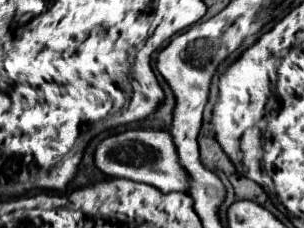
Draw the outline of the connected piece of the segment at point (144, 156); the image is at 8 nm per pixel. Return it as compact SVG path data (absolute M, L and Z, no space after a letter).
M125 130L117 136L109 136L97 146L95 164L101 172L113 178L151 184L161 192L187 192L187 188L191 186L191 176L179 164L175 142L165 130Z

